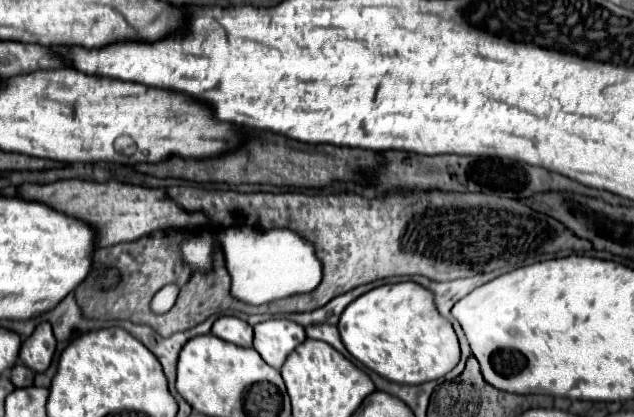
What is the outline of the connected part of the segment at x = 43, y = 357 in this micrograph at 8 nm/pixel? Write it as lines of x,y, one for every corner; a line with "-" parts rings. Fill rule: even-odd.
41,322
35,332
23,342
19,360
35,372
45,372
55,354
55,336
49,322

